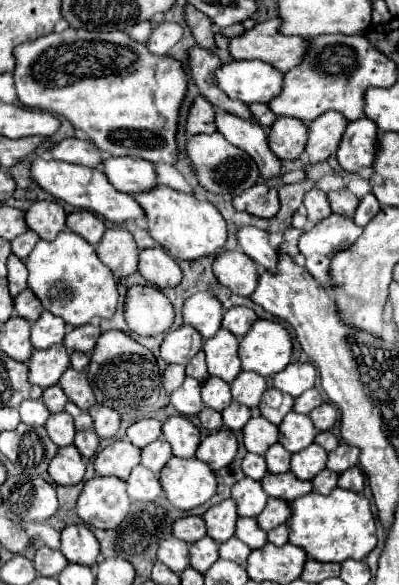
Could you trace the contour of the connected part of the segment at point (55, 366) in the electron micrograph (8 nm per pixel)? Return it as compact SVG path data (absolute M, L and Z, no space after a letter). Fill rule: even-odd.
M63 344L47 350L33 350L29 362L29 382L41 388L49 388L59 382L61 374L69 368L69 354Z

